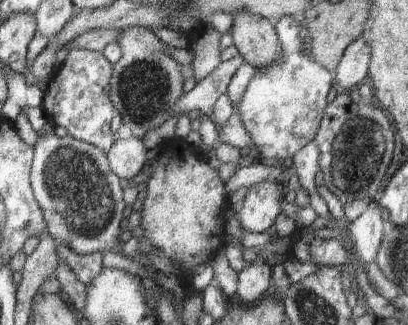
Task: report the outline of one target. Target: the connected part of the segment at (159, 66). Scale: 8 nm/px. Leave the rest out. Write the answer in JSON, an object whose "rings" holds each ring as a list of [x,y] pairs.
{"rings":[[[128,27],[119,33],[122,57],[112,65],[109,95],[123,124],[131,129],[132,136],[143,139],[147,132],[161,127],[171,118],[171,107],[183,95],[183,75],[179,63],[165,49],[165,44],[150,29]]]}

